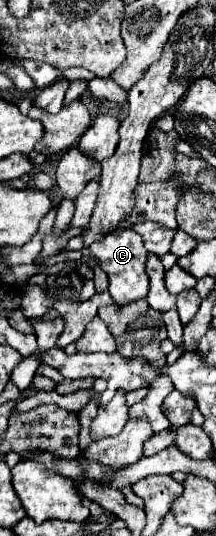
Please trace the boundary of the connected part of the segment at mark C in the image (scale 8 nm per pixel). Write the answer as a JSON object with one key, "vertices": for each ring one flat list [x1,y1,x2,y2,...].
{"vertices":[[115,229,103,241,89,245,89,251,99,259,101,269,109,277,109,293,117,305,127,305,137,299,145,299,149,291,149,277,145,273,145,261,149,251,143,245,143,237,133,229]]}

